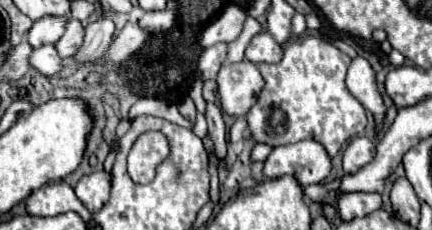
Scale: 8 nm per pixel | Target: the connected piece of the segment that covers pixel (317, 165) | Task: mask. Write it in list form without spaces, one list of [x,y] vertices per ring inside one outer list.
[[[313,139],[277,147],[263,163],[265,179],[293,175],[301,187],[321,183],[329,175],[329,171],[331,159],[329,155],[325,155],[325,149]]]

